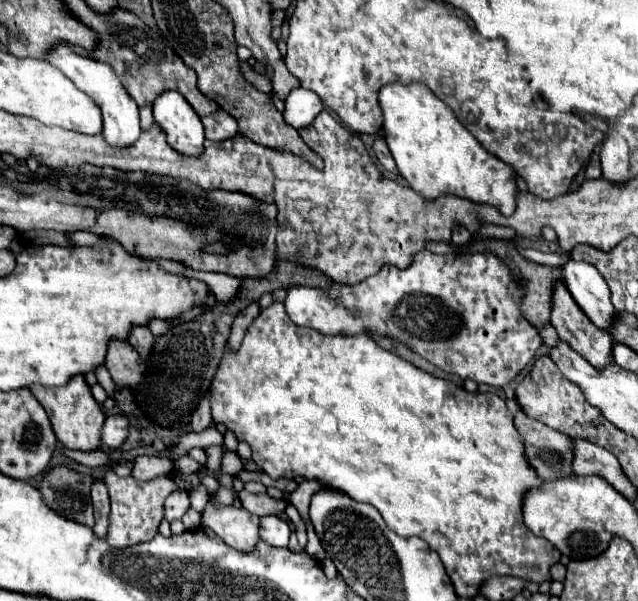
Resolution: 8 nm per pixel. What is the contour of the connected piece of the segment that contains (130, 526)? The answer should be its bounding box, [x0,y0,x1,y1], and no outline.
[104,469,180,547]

